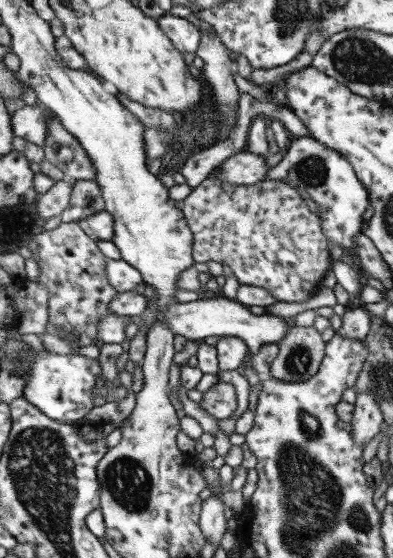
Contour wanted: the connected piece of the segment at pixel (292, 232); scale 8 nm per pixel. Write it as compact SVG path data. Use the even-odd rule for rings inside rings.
M219 167L182 201L186 221L195 235L196 262L219 261L231 267L240 284L264 287L277 301L300 303L316 295L322 275L328 269L327 239L316 213L310 213L304 199L284 179L264 180L260 184L240 185L219 179Z

